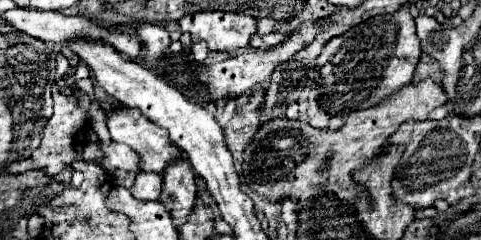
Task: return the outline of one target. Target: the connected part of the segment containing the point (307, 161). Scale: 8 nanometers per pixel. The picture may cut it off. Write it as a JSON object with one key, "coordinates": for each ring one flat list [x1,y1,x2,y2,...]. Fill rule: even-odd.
{"coordinates":[[427,78,419,86,409,84,401,88,387,104,379,104,379,108,351,112,339,130,317,130,305,122,291,122,287,118,269,120,243,152,243,182,257,196,271,202,287,198,309,200,325,192,335,192,341,200,353,200,359,196,359,184,353,180,353,172,367,166,403,122,427,120,429,112,445,102,447,98,441,86]]}

